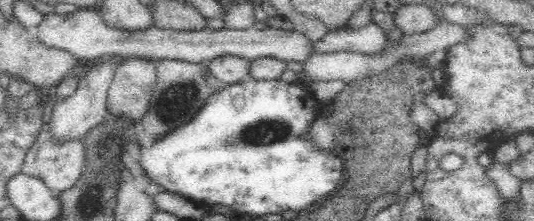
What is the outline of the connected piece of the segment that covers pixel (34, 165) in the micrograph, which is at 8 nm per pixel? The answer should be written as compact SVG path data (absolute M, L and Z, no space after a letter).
M47 127L30 149L22 173L41 179L51 191L60 193L76 183L84 163L83 145L79 141L58 145L49 140Z

